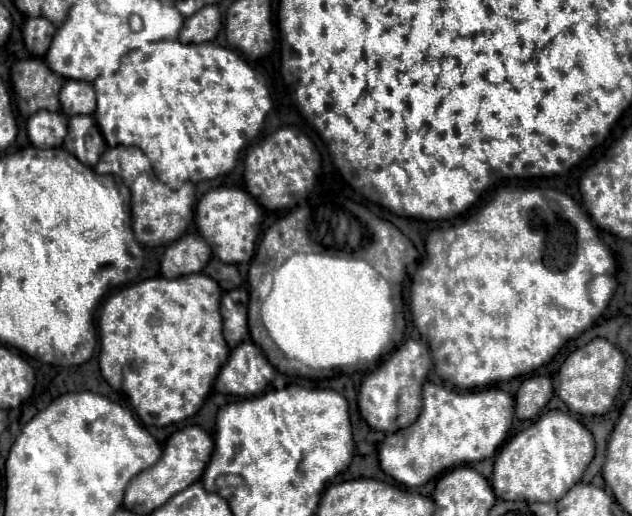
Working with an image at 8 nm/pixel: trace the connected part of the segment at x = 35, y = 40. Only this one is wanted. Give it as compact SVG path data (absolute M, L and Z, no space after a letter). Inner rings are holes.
M29 17L23 27L26 49L29 49L29 53L33 53L35 57L45 57L47 47L55 37L55 31L57 31L55 25L45 17Z

